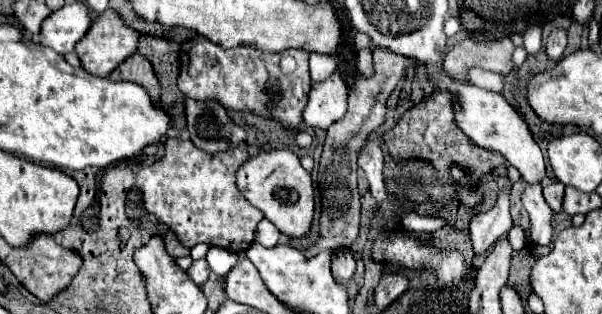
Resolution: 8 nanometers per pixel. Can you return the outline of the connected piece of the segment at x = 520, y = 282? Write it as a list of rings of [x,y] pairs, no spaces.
[[[526,246],[520,252],[512,254],[510,260],[510,278],[508,278],[508,286],[510,288],[530,288],[528,284],[528,274],[532,270],[532,266],[536,264],[536,260],[542,256],[542,248],[540,246]]]

